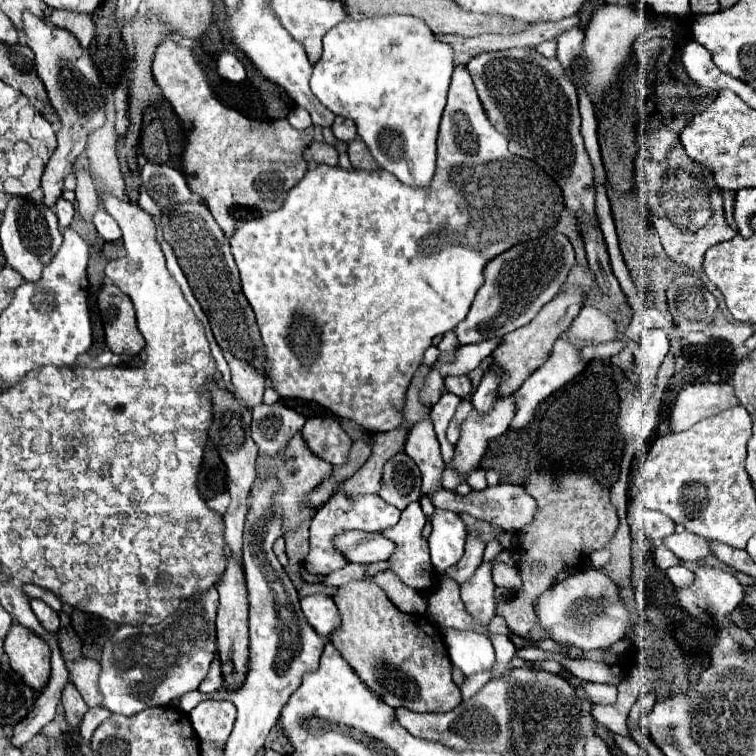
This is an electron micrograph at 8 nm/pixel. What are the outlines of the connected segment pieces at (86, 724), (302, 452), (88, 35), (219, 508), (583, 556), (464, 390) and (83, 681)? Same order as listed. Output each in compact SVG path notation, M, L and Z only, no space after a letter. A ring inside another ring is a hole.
M93 707L93 709L89 709L87 715L85 715L85 719L83 719L83 723L81 723L81 737L83 737L85 741L91 741L93 731L95 731L105 719L109 719L111 715L113 715L113 713L111 713L109 709L105 709L105 707Z
M297 433L279 455L273 455L273 457L261 455L257 459L257 471L263 477L273 475L275 479L279 479L279 491L275 493L275 505L279 505L283 511L283 539L287 543L287 557L289 557L287 573L289 573L293 585L299 587L303 583L299 569L309 553L309 525L311 525L311 519L315 517L315 511L317 511L317 509L309 507L305 495L311 493L313 489L317 489L331 475L333 465L323 461L323 459L317 459L307 447L303 447L301 433Z
M51 9L47 13L47 19L51 23L55 23L57 27L69 29L73 35L77 35L81 47L89 47L93 35L95 35L95 23L91 19L91 15L85 13L75 13L75 11L59 11L59 9Z
M221 493L221 495L217 495L217 497L213 497L213 499L209 499L207 501L207 505L211 507L211 509L215 509L217 513L225 513L227 511L227 507L229 507L229 501L231 501L231 497L227 495L227 493Z
M529 473L525 489L531 497L535 497L539 505L539 513L531 525L519 531L519 549L523 555L521 565L521 591L513 593L515 599L507 605L497 607L497 615L507 621L511 633L525 637L529 641L541 641L547 635L543 633L537 615L535 615L535 599L555 583L563 581L567 575L579 571L587 563L587 555L595 549L603 549L613 533L617 531L617 513L609 501L609 489L601 487L591 475L585 473ZM531 563L541 563L543 571L531 571Z
M461 375L461 377L447 377L445 379L445 387L447 387L449 393L453 393L453 395L457 395L461 399L471 395L471 389L473 389L471 379L465 377L465 375Z
M79 659L75 663L67 663L67 669L71 673L71 683L77 685L97 685L99 677L99 663L91 659Z

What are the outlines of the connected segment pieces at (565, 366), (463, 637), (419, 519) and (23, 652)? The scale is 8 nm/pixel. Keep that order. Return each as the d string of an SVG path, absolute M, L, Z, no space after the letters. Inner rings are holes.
M565 333L563 335L559 335L559 339L555 341L555 345L553 345L553 353L551 353L551 357L545 361L545 365L541 365L519 389L517 389L517 415L513 417L513 421L511 421L511 429L521 429L521 427L525 427L525 425L529 425L531 423L531 419L533 419L533 415L535 415L535 409L537 409L537 405L543 401L543 399L547 399L553 391L557 391L559 387L563 387L565 383L569 383L575 375L579 375L579 371L583 371L585 369L585 365L579 361L579 349L575 347L575 345L571 345L569 341L565 341L567 337L565 337Z
M445 629L443 635L453 665L459 667L465 677L493 667L495 651L491 639L485 633Z
M411 503L411 505L401 513L399 523L397 523L395 527L383 531L383 535L385 535L387 539L391 539L391 541L397 543L397 551L395 551L393 557L389 559L389 563L391 563L389 569L395 571L405 585L417 589L419 593L431 591L433 583L437 583L437 573L435 573L435 567L433 567L431 559L429 559L429 547L427 547L427 541L425 541L423 535L421 535L425 523L427 523L427 517L425 517L425 513L421 511L421 505L419 505L419 503Z
M13 623L9 635L5 637L5 653L11 669L23 677L33 691L45 689L51 675L51 651L43 639L39 639L27 627Z

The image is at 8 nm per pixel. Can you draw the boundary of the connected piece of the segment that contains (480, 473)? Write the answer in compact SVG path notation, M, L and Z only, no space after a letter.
M477 469L477 471L473 471L473 473L469 475L467 483L469 483L469 485L475 489L475 491L481 491L481 489L485 489L485 487L487 487L485 471L483 471L483 469Z

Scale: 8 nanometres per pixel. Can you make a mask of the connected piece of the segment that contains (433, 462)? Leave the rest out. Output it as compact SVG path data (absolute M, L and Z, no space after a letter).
M425 417L413 425L413 429L407 435L405 453L417 463L417 467L421 471L421 477L423 477L421 493L425 497L431 497L435 491L439 491L443 487L441 475L445 471L445 461L441 459L439 441L435 437L433 423L429 417Z

